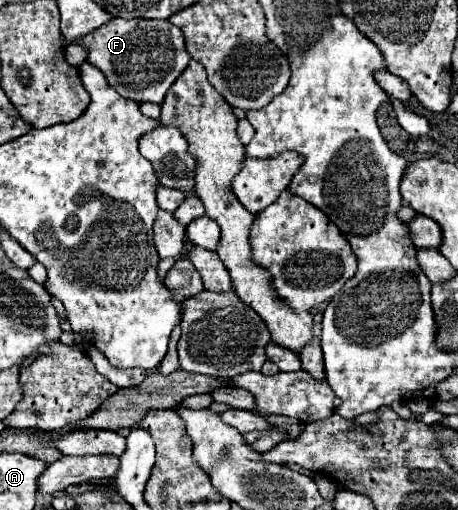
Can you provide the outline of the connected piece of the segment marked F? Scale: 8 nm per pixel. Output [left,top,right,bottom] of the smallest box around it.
[77,18,191,104]

